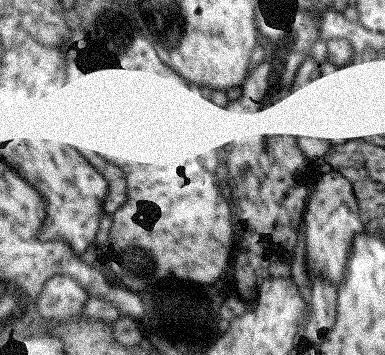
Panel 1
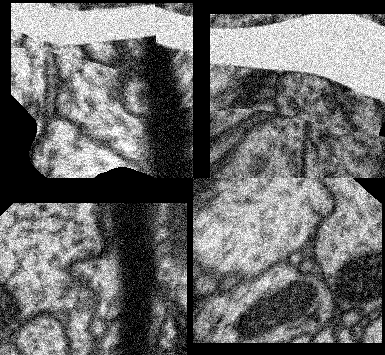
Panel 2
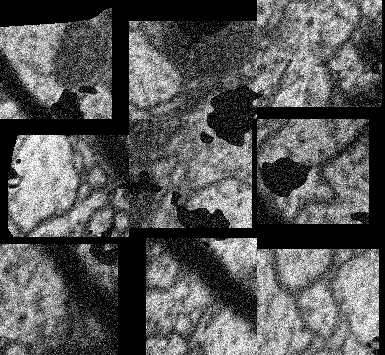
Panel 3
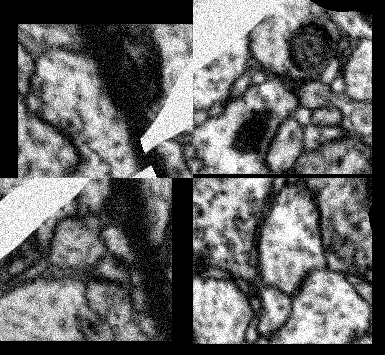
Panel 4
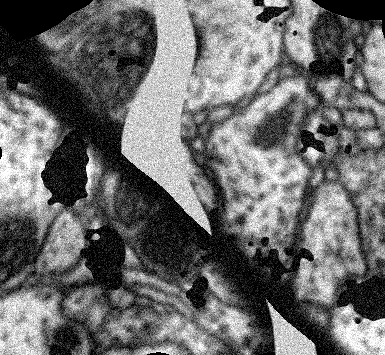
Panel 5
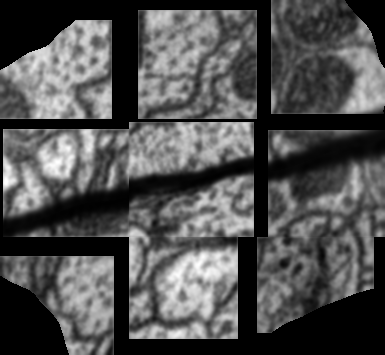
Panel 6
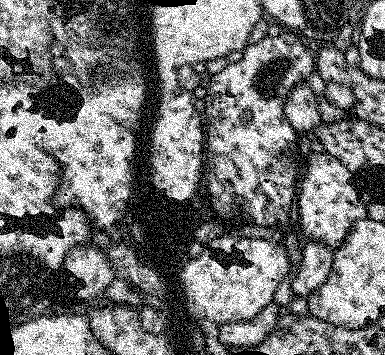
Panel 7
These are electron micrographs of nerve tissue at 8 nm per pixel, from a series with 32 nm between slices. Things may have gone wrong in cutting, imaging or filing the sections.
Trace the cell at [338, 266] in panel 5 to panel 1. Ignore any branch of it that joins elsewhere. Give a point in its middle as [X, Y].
[331, 217]

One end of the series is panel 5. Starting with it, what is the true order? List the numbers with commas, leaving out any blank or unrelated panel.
5, 4, 7, 1, 6, 3, 2

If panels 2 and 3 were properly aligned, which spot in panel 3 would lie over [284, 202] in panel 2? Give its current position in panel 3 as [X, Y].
[10, 44]

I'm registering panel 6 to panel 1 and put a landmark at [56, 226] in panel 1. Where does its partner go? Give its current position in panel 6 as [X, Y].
[95, 98]

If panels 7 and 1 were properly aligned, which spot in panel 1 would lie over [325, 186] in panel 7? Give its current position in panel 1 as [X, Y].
[327, 198]

